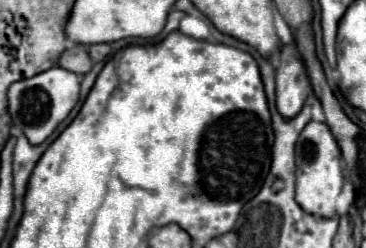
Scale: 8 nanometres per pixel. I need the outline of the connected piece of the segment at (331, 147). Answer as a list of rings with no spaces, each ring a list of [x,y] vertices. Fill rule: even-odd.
[[[308,122],[296,142],[296,202],[308,214],[334,216],[342,184],[342,152],[334,134],[324,122]]]

